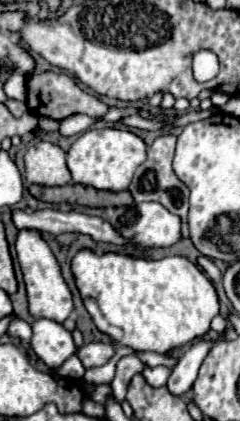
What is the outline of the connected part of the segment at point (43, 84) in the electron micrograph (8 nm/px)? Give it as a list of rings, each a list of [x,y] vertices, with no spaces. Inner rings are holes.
[[[36,71],[32,73],[28,79],[26,79],[26,103],[28,103],[28,109],[34,113],[34,115],[42,115],[42,117],[48,117],[48,119],[56,119],[56,121],[62,121],[70,115],[76,115],[76,113],[84,113],[84,115],[90,115],[94,119],[100,119],[108,113],[108,105],[98,99],[96,95],[90,95],[86,91],[82,91],[76,81],[70,77],[70,75],[64,75],[64,73],[54,73],[54,71]]]

